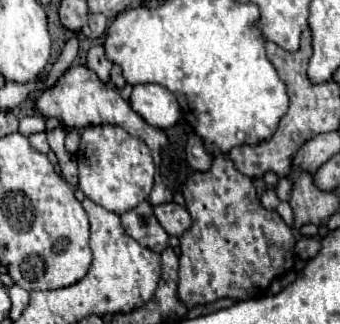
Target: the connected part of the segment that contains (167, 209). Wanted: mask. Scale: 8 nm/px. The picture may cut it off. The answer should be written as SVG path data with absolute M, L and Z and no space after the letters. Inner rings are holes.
M161 203L161 205L153 205L153 213L157 217L157 221L161 223L161 227L175 237L181 237L189 227L191 227L191 217L185 211L185 207L177 205L177 203Z

